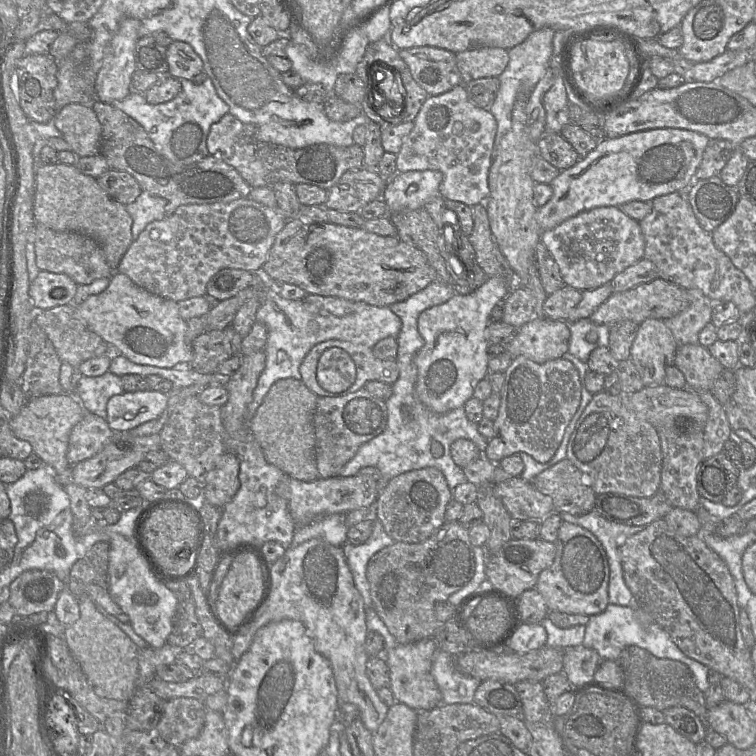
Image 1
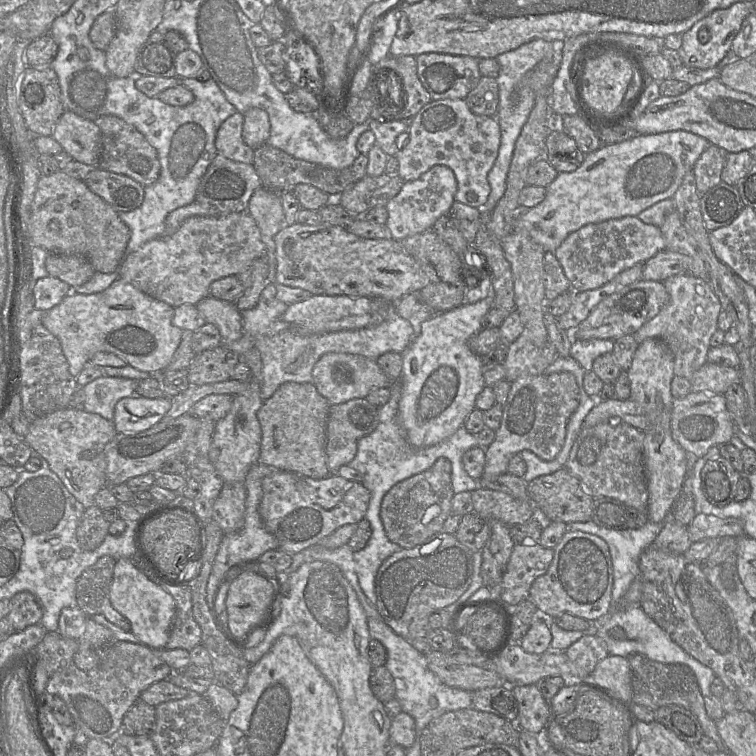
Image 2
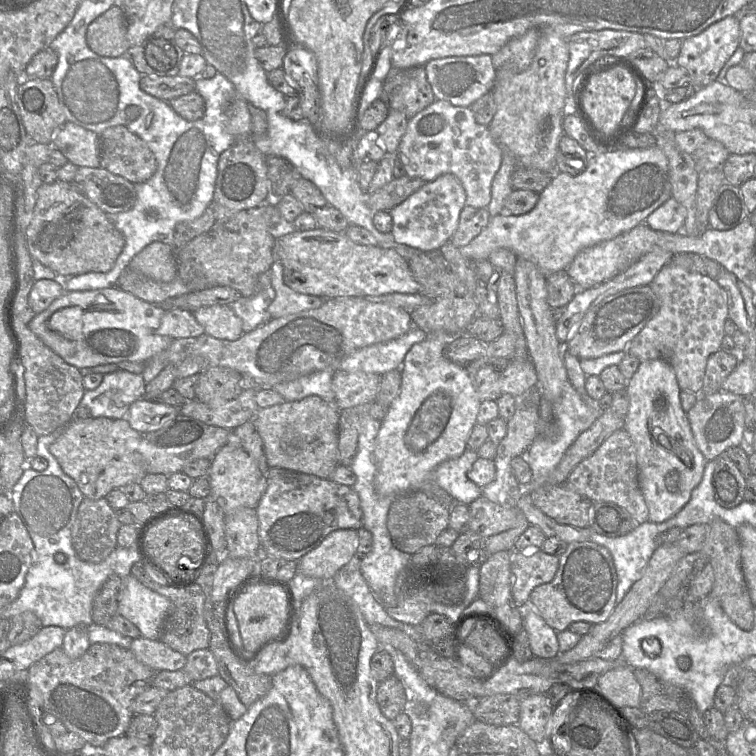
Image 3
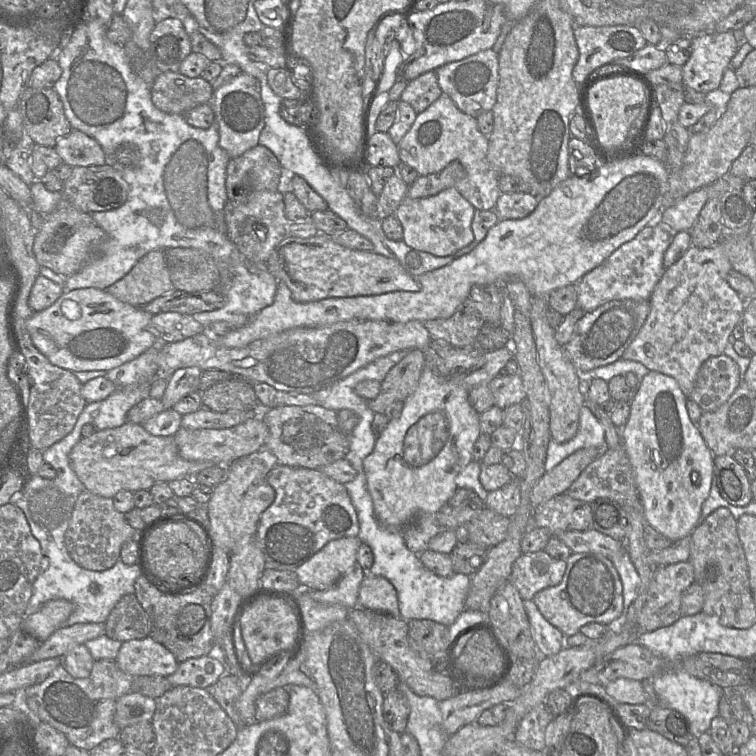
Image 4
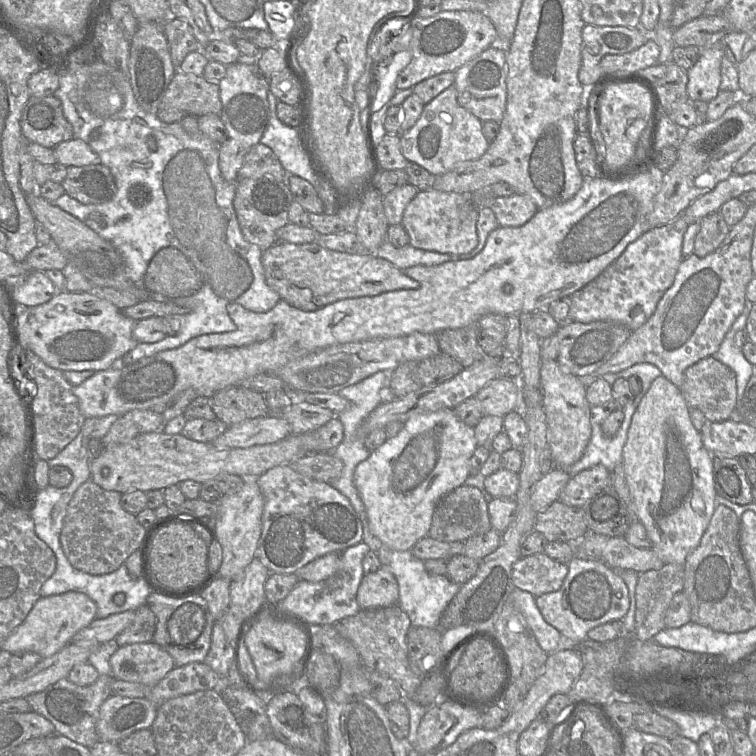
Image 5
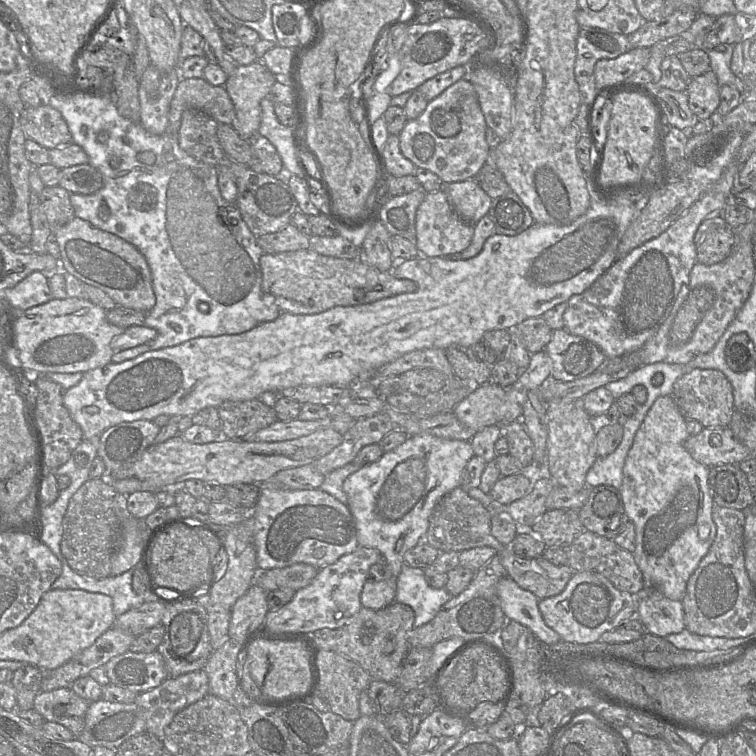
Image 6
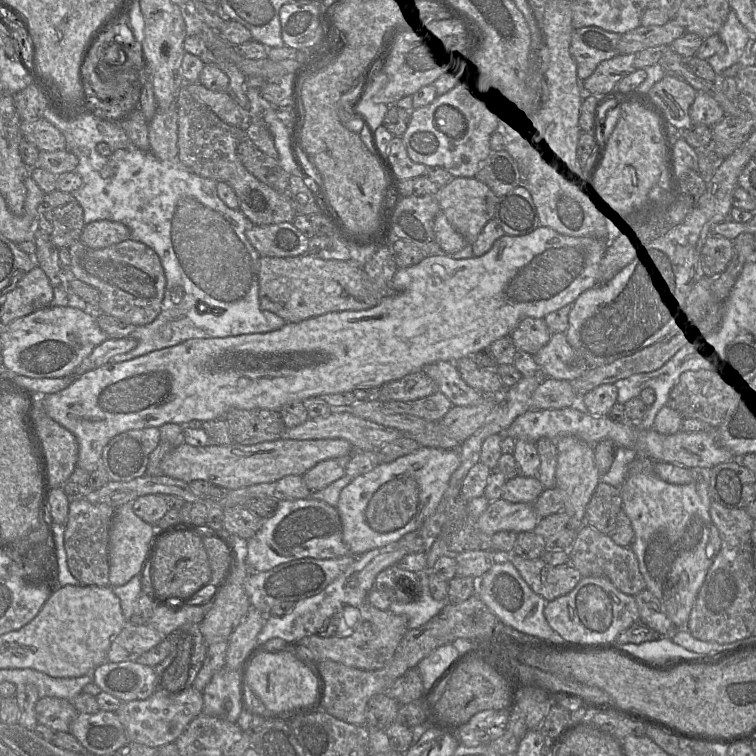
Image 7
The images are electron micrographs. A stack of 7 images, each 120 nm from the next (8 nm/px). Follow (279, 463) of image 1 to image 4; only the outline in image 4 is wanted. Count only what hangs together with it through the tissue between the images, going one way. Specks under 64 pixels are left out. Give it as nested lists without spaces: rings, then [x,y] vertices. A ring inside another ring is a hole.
[[[318,404],[261,409],[260,417],[269,429],[264,449],[276,457],[278,464],[313,470],[320,470],[332,462],[345,459],[349,451],[349,436],[339,430],[337,416],[337,412]]]

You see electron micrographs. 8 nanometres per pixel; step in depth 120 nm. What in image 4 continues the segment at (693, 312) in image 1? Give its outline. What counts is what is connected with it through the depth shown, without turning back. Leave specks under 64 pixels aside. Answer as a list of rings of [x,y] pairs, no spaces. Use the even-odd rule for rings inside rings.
[[[724,239],[710,248],[690,246],[676,263],[665,269],[649,299],[649,315],[621,358],[639,362],[651,371],[673,377],[688,398],[694,388],[701,365],[708,358],[724,353],[729,336],[735,326],[741,322],[747,301],[727,282],[727,276],[732,269],[725,253]]]

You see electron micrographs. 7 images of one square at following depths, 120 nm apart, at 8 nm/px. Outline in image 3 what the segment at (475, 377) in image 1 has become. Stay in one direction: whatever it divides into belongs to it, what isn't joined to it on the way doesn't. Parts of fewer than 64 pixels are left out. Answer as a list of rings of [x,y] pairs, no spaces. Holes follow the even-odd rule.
[[[444,331],[427,334],[404,358],[400,392],[381,422],[374,450],[374,487],[382,497],[394,498],[423,491],[449,509],[456,503],[431,479],[431,473],[441,463],[460,457],[467,449],[467,441],[477,424],[481,400],[472,373],[444,355],[445,347],[455,336]]]

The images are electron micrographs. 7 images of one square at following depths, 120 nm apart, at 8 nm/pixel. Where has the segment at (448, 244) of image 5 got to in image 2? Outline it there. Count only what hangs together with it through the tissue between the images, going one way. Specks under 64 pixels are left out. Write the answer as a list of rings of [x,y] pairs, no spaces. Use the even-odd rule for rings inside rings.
[[[435,165],[418,179],[405,181],[400,192],[387,204],[387,228],[391,238],[401,241],[407,236],[433,228],[436,220],[448,215],[457,191],[457,180],[451,168],[446,165]]]

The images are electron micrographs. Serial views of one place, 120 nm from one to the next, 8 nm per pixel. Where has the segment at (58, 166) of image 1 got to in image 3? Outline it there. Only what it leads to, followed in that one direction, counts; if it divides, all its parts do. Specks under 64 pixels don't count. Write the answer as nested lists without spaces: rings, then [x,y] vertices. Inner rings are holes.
[[[56,180],[55,182],[50,184],[42,183],[38,187],[36,191],[36,203],[33,210],[33,216],[30,224],[25,230],[25,238],[29,253],[31,254],[32,258],[38,260],[61,277],[71,277],[87,272],[107,272],[114,266],[118,256],[122,252],[125,245],[124,236],[110,221],[108,215],[97,205],[91,202],[87,197],[85,197],[72,183],[64,182],[61,180]]]

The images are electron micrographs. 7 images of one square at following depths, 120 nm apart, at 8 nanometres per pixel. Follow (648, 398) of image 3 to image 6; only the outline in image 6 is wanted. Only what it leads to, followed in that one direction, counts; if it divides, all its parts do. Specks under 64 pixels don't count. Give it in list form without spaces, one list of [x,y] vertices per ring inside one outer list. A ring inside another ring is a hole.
[[[672,396],[658,397],[650,410],[648,411],[645,419],[639,427],[628,452],[623,468],[623,482],[620,488],[624,509],[633,522],[636,532],[636,547],[633,552],[634,559],[639,569],[642,571],[646,584],[649,588],[661,593],[664,597],[671,600],[682,601],[686,592],[687,583],[691,575],[697,569],[701,560],[708,553],[711,545],[716,537],[716,525],[712,519],[712,507],[714,505],[713,499],[710,495],[708,486],[709,468],[697,462],[692,458],[684,447],[685,440],[690,436],[686,427],[686,418],[680,412]]]

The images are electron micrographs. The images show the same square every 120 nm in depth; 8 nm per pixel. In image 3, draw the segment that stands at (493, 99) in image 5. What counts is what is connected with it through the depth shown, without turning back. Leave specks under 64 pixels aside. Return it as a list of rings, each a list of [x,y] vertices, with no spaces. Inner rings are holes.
[[[492,55],[453,56],[433,59],[424,65],[428,82],[437,100],[446,100],[454,106],[470,107],[476,100],[492,90],[496,69]]]

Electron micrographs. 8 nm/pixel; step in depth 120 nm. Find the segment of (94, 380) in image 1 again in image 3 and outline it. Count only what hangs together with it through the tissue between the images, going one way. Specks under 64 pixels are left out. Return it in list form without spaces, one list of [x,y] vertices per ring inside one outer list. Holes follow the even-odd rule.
[[[119,369],[103,375],[100,385],[85,391],[79,407],[88,409],[91,418],[126,419],[130,405],[145,395],[141,374]]]

